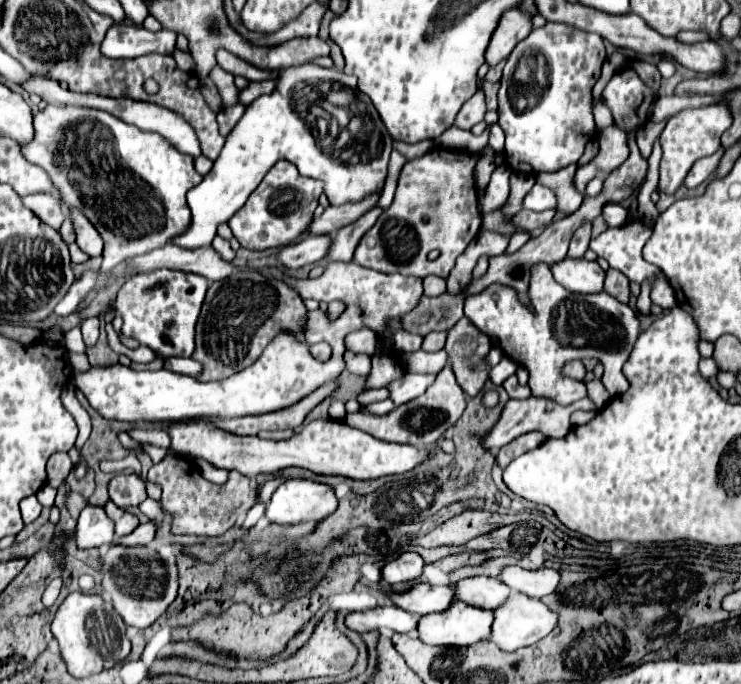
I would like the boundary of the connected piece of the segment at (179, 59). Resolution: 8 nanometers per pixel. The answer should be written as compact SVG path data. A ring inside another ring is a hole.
M174 49L172 57L174 57L174 61L176 61L176 65L178 65L180 71L190 71L190 73L194 71L194 59L188 53L184 53L180 49Z

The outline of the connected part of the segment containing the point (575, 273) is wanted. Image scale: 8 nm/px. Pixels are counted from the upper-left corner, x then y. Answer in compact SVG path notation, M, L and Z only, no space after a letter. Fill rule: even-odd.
M562 259L562 263L550 265L554 279L574 293L598 293L604 289L604 269L596 261L586 259Z

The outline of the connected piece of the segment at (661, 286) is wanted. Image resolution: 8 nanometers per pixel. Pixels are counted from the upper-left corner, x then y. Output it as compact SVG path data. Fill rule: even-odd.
M658 277L654 281L654 287L652 287L652 303L662 307L662 309L672 309L676 305L676 299L674 299L674 291L670 287L670 283L666 283L666 277Z

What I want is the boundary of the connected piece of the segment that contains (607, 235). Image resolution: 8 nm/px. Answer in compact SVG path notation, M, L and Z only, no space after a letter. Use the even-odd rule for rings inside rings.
M634 221L628 227L610 227L590 241L590 249L604 257L610 267L622 271L630 281L642 283L646 277L658 273L658 269L642 259L642 247L650 239L652 229Z

